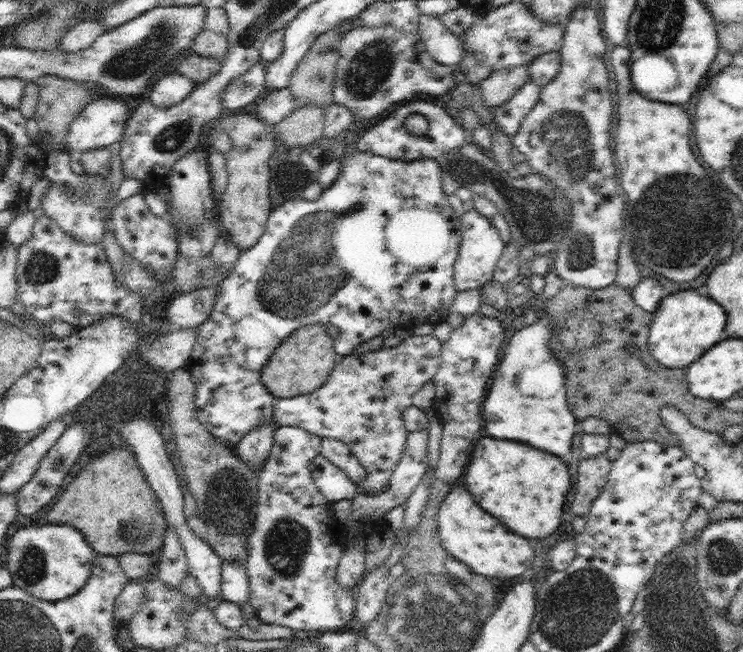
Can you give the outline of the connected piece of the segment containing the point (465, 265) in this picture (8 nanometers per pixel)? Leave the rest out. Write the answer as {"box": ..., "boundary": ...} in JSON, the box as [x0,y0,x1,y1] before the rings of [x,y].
{"box":[454,209,506,292],"boundary":[[[476,209],[460,212],[460,220],[462,242],[454,265],[456,292],[480,288],[488,281],[492,281],[496,263],[506,248],[506,243],[502,240],[498,227],[494,226],[488,218]]]}

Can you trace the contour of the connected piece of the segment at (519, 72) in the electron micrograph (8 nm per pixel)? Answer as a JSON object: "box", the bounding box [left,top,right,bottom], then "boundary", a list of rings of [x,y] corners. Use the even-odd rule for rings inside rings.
{"box":[481,62,530,108],"boundary":[[[528,62],[516,67],[498,69],[481,81],[481,92],[486,106],[493,108],[513,101],[516,91],[530,81],[530,64]]]}

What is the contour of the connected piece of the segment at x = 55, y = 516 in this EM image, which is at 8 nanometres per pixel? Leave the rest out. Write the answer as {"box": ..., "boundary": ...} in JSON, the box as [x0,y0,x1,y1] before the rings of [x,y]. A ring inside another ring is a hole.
{"box":[48,450,167,555],"boundary":[[[114,450],[98,456],[94,462],[88,462],[82,472],[76,476],[74,482],[64,490],[56,506],[48,512],[48,522],[52,524],[68,524],[76,526],[84,536],[86,542],[99,554],[119,555],[122,553],[148,553],[158,555],[164,544],[164,533],[166,533],[167,520],[163,512],[157,494],[152,490],[150,483],[146,480],[142,468],[136,464],[136,456],[132,450]],[[132,514],[136,516],[134,530],[130,530]]]}

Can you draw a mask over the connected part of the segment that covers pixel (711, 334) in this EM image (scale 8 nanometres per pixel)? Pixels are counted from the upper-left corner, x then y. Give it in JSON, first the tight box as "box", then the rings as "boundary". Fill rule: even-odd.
{"box":[650,290,726,369],"boundary":[[[680,290],[672,296],[665,294],[650,323],[650,352],[663,366],[673,369],[688,367],[720,340],[726,320],[726,310],[718,302],[698,294],[696,290]]]}

